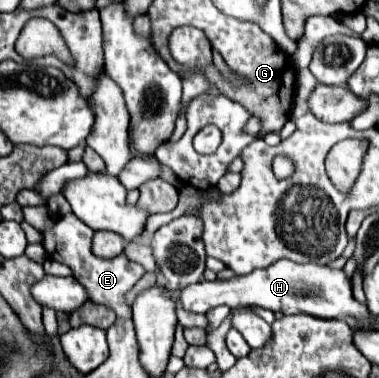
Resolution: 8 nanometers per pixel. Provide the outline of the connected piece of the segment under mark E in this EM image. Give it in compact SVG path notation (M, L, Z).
M69 213L61 217L53 229L43 233L43 247L53 259L65 263L73 271L73 277L87 289L89 299L93 303L113 309L119 319L129 319L131 307L127 305L125 293L133 289L133 285L143 277L145 269L139 263L129 261L125 255L117 255L115 259L95 257L91 251L91 239L93 239L93 231L85 223L81 223L73 213Z

